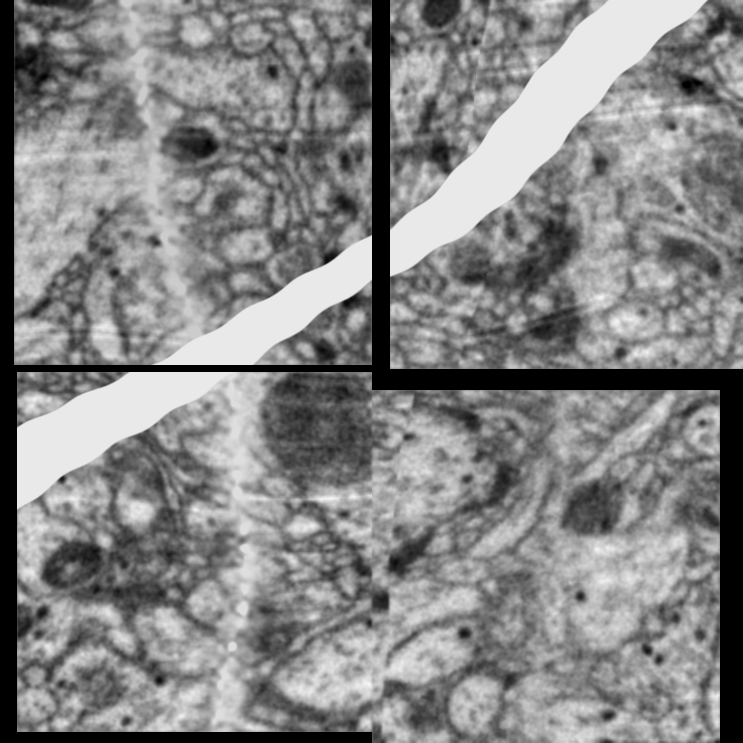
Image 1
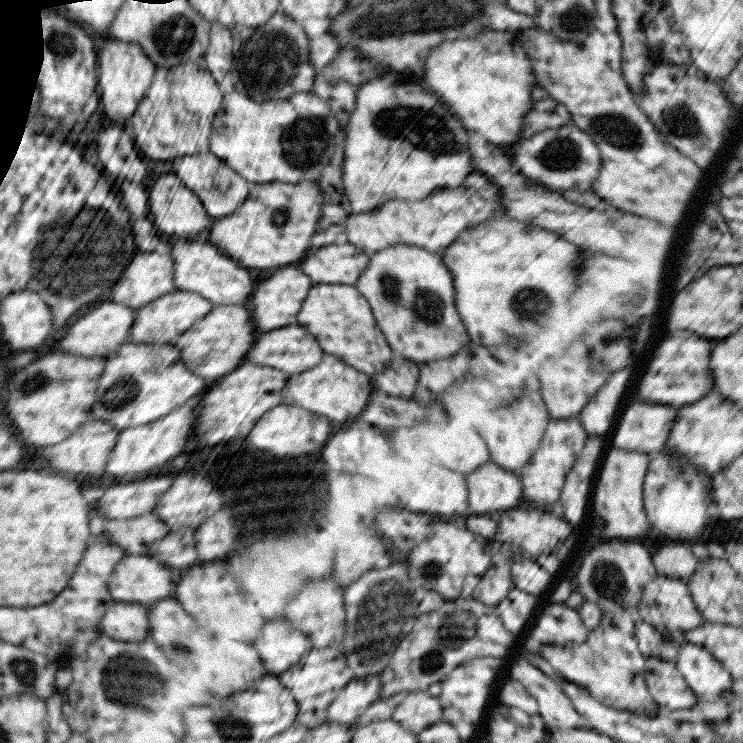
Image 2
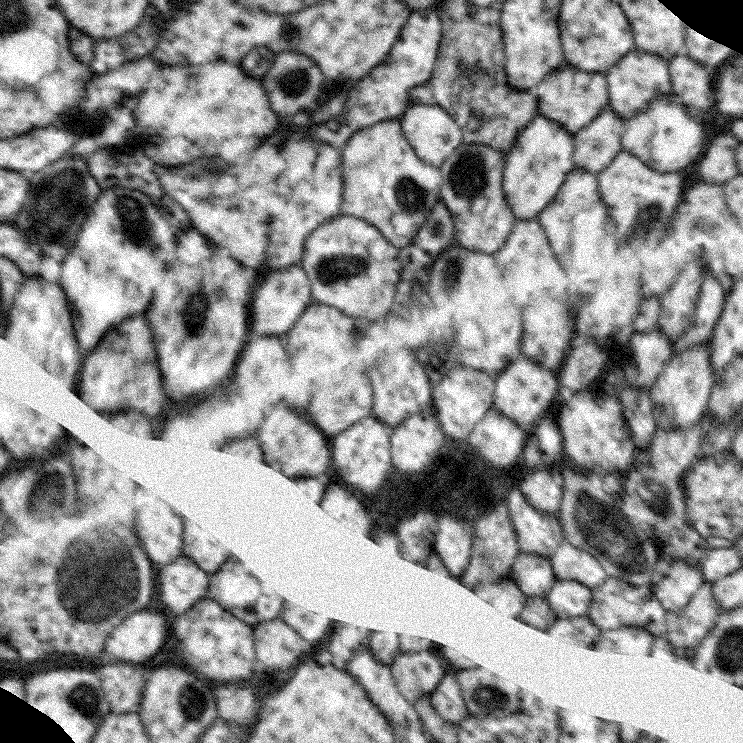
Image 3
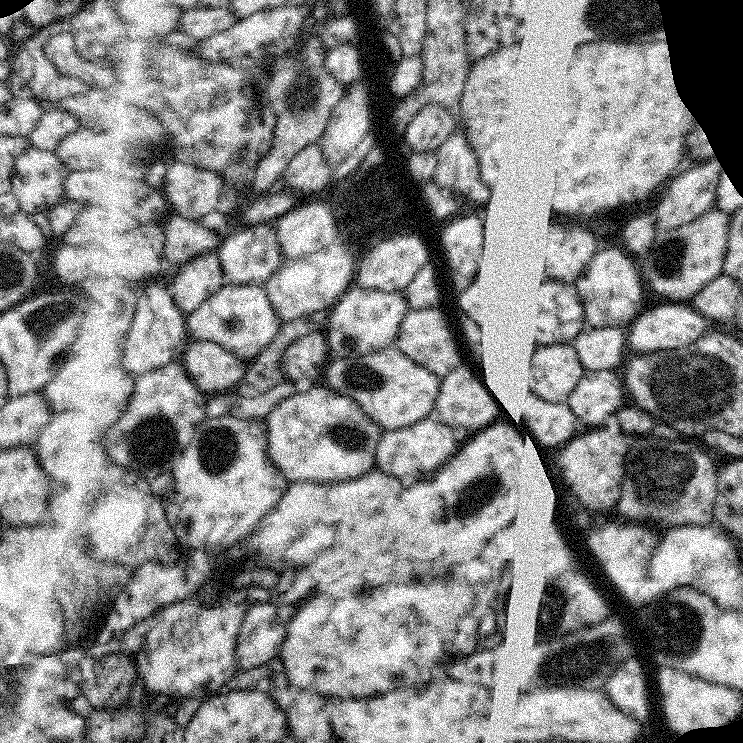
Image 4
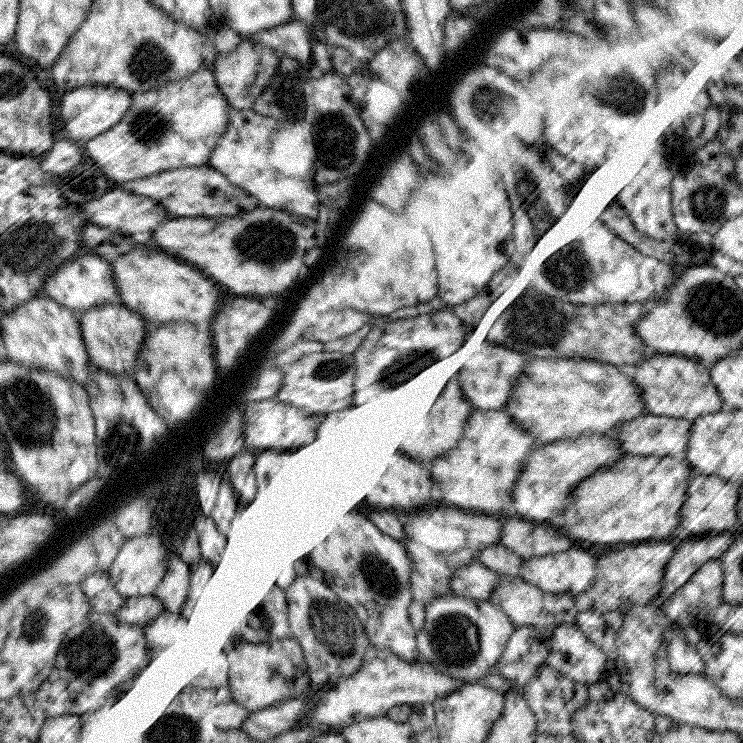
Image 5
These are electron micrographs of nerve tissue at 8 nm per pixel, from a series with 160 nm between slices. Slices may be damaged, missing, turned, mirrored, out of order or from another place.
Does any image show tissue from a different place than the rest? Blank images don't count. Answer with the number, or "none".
1

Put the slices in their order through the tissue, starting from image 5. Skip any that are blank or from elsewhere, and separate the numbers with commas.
5, 2, 3, 4

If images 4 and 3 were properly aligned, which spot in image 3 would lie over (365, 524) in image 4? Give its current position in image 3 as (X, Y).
(276, 205)

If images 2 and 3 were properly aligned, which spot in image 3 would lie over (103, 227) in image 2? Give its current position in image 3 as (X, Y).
(97, 550)

